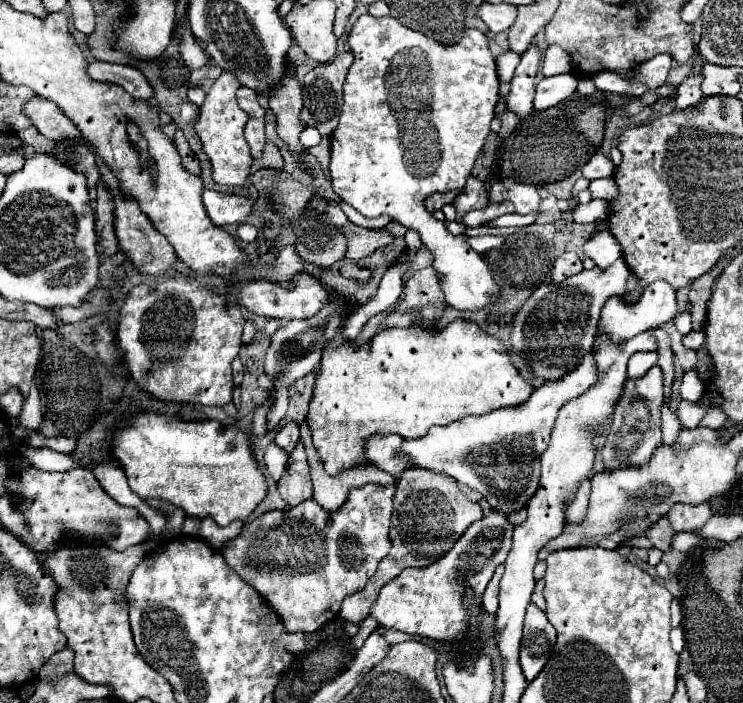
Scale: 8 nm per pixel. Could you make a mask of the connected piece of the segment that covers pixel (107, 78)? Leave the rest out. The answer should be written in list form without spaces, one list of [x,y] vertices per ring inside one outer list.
[[[96,60],[96,62],[90,64],[88,74],[94,80],[120,84],[126,92],[130,92],[138,100],[150,100],[152,98],[150,82],[134,66],[122,66],[122,64],[114,64],[114,62],[100,62],[100,60]]]

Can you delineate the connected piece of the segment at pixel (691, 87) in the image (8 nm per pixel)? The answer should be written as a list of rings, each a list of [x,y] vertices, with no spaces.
[[[702,70],[692,74],[692,76],[688,76],[676,88],[676,92],[678,92],[678,96],[676,96],[676,108],[678,110],[686,110],[686,108],[690,108],[690,106],[694,106],[694,104],[698,104],[702,100],[702,88],[700,88],[700,84],[702,84]]]

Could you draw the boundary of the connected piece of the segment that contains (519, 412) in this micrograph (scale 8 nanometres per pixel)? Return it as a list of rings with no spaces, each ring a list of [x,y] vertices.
[[[588,352],[582,360],[582,364],[578,368],[574,368],[574,372],[570,372],[566,378],[554,382],[554,384],[542,384],[540,388],[536,388],[530,398],[524,404],[518,404],[516,408],[502,408],[502,410],[494,410],[486,416],[466,416],[462,420],[456,420],[448,426],[434,426],[430,428],[430,432],[422,438],[416,440],[404,440],[402,444],[402,454],[406,458],[410,458],[412,466],[416,468],[430,468],[434,472],[446,472],[448,476],[456,478],[462,484],[468,484],[470,488],[478,490],[492,508],[502,508],[506,514],[512,510],[518,510],[526,504],[526,500],[530,500],[530,496],[536,492],[538,488],[538,480],[540,480],[540,454],[546,450],[548,440],[550,440],[550,432],[554,426],[554,420],[558,416],[558,410],[570,402],[572,398],[580,396],[582,392],[586,392],[596,380],[596,372],[594,372],[594,360],[592,360],[592,352]]]

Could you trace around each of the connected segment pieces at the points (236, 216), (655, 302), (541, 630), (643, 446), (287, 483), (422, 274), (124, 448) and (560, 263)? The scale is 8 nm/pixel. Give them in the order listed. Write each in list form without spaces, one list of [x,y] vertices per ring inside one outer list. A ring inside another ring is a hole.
[[[204,190],[202,194],[204,208],[210,220],[218,226],[224,224],[242,224],[252,214],[252,200],[238,194],[224,194],[216,190]]]
[[[656,280],[652,282],[640,296],[638,304],[626,304],[622,298],[614,296],[614,298],[608,298],[608,302],[604,304],[602,308],[602,318],[600,318],[600,328],[614,340],[614,342],[624,342],[624,340],[630,340],[632,336],[640,334],[640,332],[646,332],[654,326],[662,326],[664,322],[670,322],[676,318],[680,306],[678,306],[678,292],[668,284],[668,282],[662,282],[662,280]]]
[[[530,604],[520,644],[520,666],[528,682],[532,682],[540,674],[540,670],[548,662],[554,644],[556,644],[554,626],[548,622],[546,614],[536,604]]]
[[[652,366],[646,376],[638,380],[626,380],[624,392],[614,408],[612,428],[606,436],[606,444],[602,448],[604,470],[618,470],[628,466],[644,466],[650,462],[656,448],[662,444],[660,440],[660,408],[664,406],[662,398],[664,374],[660,366]]]
[[[298,442],[296,448],[288,456],[288,468],[284,476],[278,480],[280,496],[288,502],[288,506],[296,506],[308,498],[312,498],[312,480],[310,480],[310,464],[304,452],[304,444]]]
[[[424,268],[410,276],[404,284],[404,296],[406,298],[400,302],[394,314],[382,322],[382,326],[406,326],[418,322],[432,328],[432,320],[438,318],[444,308],[444,296],[434,270]]]
[[[134,410],[112,440],[112,454],[120,460],[132,492],[142,500],[162,498],[170,500],[192,518],[212,516],[216,524],[226,526],[232,520],[244,520],[266,496],[266,478],[252,458],[248,448],[248,434],[238,426],[222,426],[218,420],[182,422],[176,418],[158,416],[154,412]]]
[[[564,252],[556,262],[552,270],[552,282],[562,282],[566,276],[574,276],[582,272],[582,260],[576,252]]]

